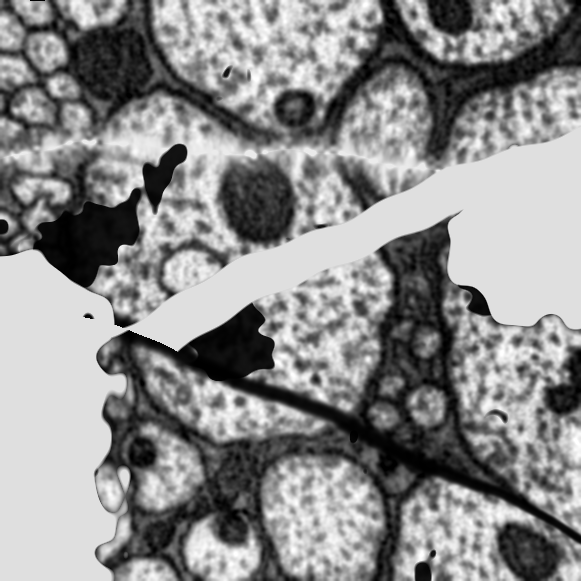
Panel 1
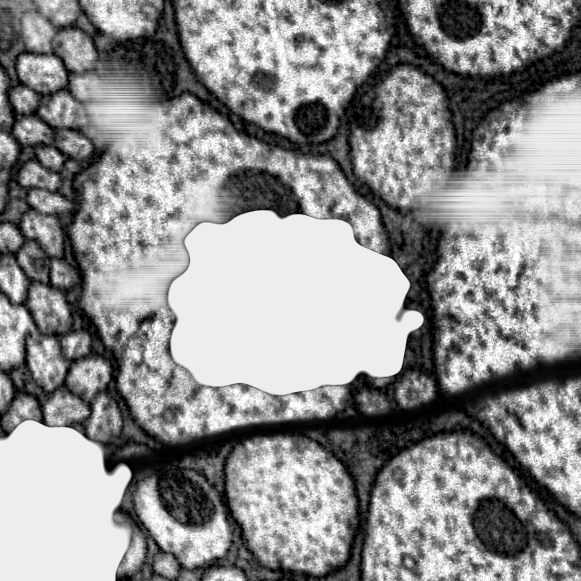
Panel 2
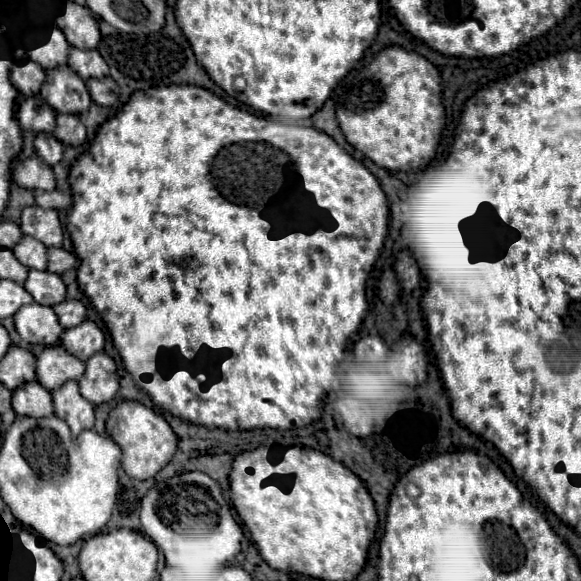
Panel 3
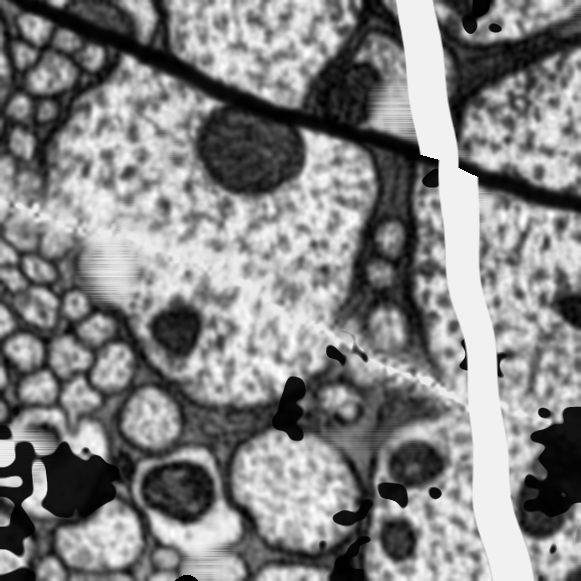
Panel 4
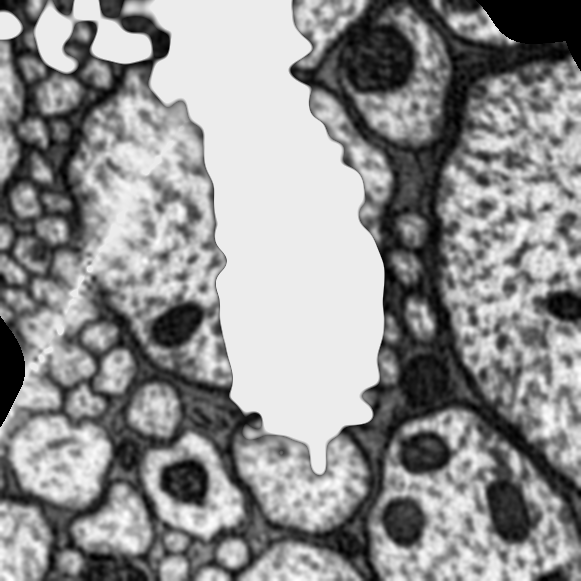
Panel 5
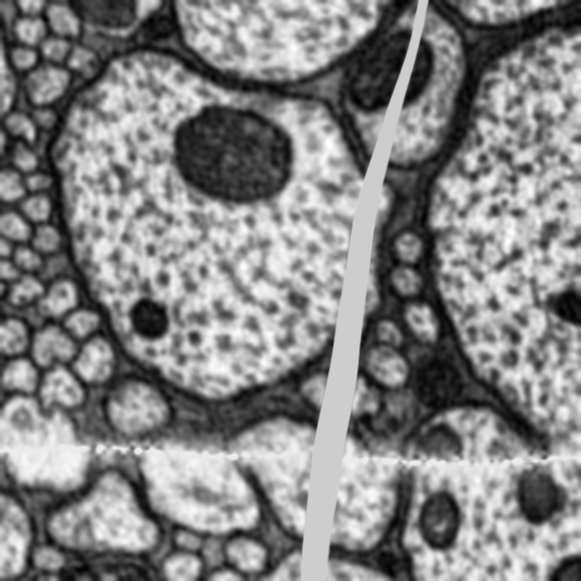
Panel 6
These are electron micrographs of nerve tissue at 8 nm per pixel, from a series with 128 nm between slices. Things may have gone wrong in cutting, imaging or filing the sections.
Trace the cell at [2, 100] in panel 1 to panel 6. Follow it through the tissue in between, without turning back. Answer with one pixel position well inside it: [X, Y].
[23, 60]

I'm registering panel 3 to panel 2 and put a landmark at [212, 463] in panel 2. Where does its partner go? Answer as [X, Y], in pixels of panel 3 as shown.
[216, 480]

